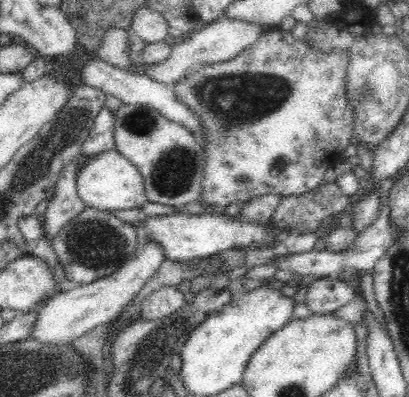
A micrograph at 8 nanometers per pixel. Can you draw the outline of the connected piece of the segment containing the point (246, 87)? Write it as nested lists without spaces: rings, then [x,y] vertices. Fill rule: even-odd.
[[[278,28],[267,30],[259,35],[252,45],[243,49],[236,57],[225,62],[213,63],[204,66],[201,70],[188,75],[183,81],[172,86],[176,92],[177,99],[188,105],[203,125],[205,133],[205,166],[201,187],[201,195],[204,201],[210,205],[228,205],[234,201],[250,201],[258,195],[274,193],[281,196],[299,196],[300,194],[314,190],[322,177],[330,167],[341,162],[341,152],[350,145],[350,137],[354,133],[354,110],[350,108],[345,93],[346,65],[348,65],[348,52],[312,50],[302,40],[296,40],[288,30]]]

